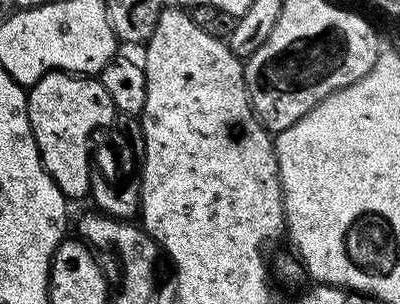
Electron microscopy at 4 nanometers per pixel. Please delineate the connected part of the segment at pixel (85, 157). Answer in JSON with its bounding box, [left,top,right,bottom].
[26,72,116,201]

